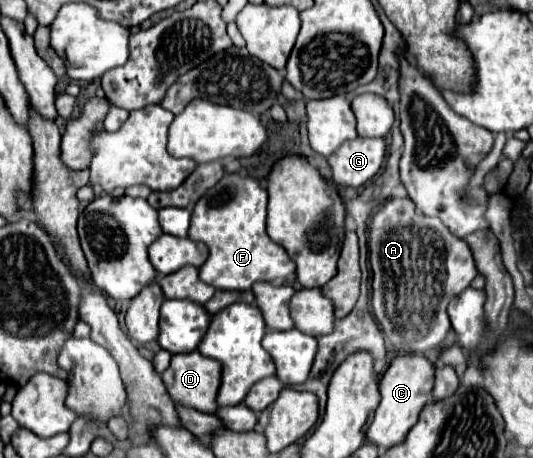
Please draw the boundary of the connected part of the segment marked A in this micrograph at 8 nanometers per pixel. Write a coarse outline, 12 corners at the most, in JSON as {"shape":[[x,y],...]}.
{"shape":[[413,201],[369,223],[373,313],[401,355],[437,349],[477,275]]}

